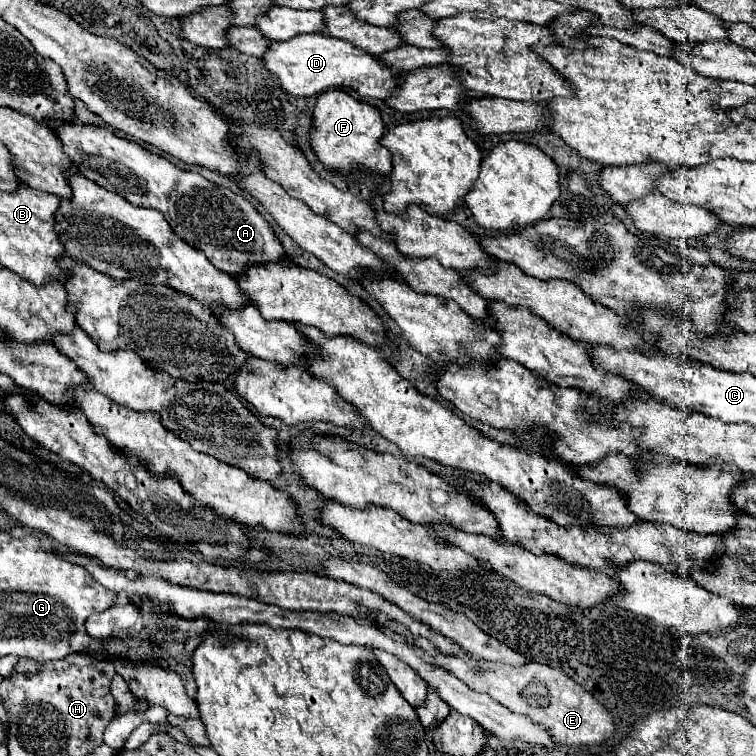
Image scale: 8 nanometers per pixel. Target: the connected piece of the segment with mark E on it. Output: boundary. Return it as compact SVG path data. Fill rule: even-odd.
M396 625L396 627L392 627L392 631L402 635L404 639L414 643L422 651L426 651L438 667L442 667L442 669L454 673L456 677L460 677L474 691L488 693L498 703L506 705L510 711L516 711L520 715L526 715L526 717L534 719L536 723L546 725L550 729L552 737L558 743L586 745L586 747L602 745L616 731L614 715L606 707L602 707L582 685L574 683L574 679L570 679L566 673L562 673L558 669L552 669L552 667L546 667L546 665L540 665L540 663L530 663L530 665L524 665L524 667L510 667L510 665L494 663L494 661L482 661L480 669L474 669L470 663L466 663L462 659L442 655L438 649L432 647L430 641L426 641L422 637L414 639L406 631L406 627L402 629L400 625Z

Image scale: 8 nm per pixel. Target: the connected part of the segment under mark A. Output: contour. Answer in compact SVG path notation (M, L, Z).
M46 121L46 125L56 131L64 143L64 153L74 161L84 177L106 191L122 195L136 207L162 211L172 231L188 245L200 249L214 267L240 277L250 265L266 265L286 257L272 225L242 195L210 183L200 173L182 171L136 141L116 137L110 129L62 121Z

